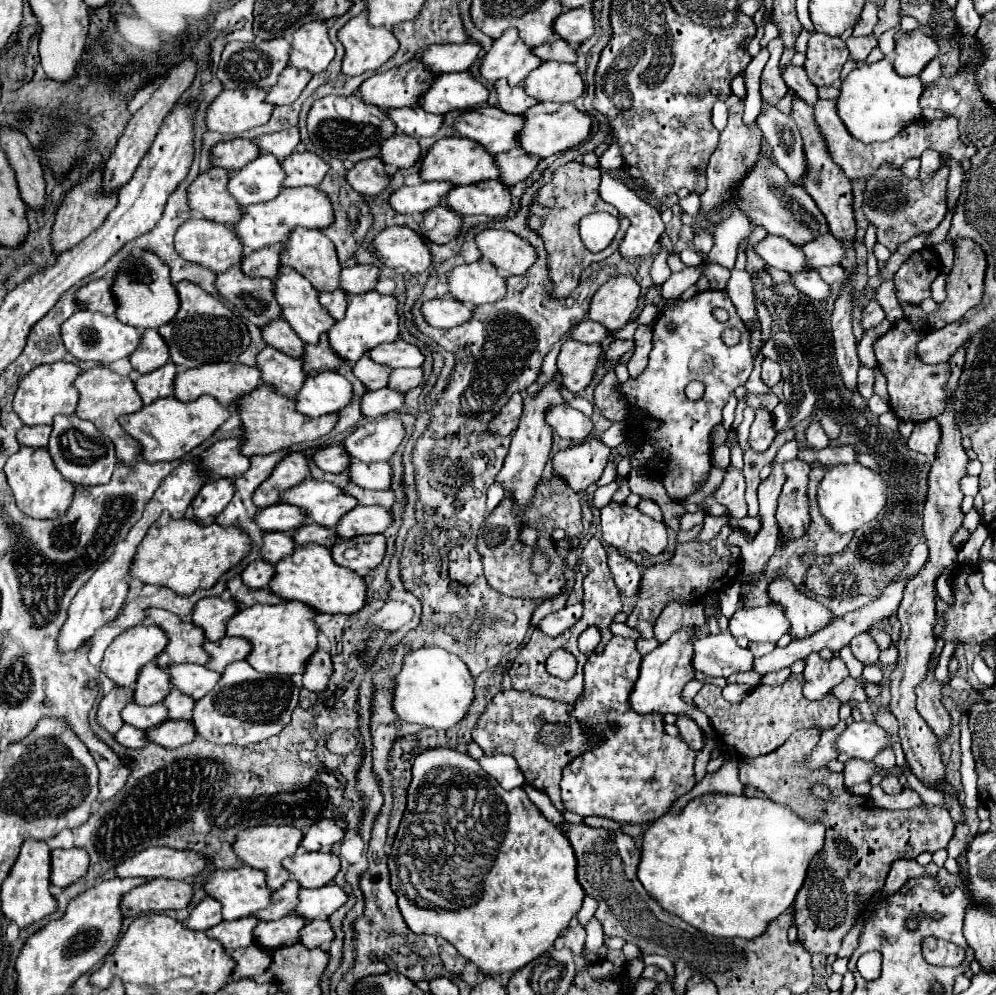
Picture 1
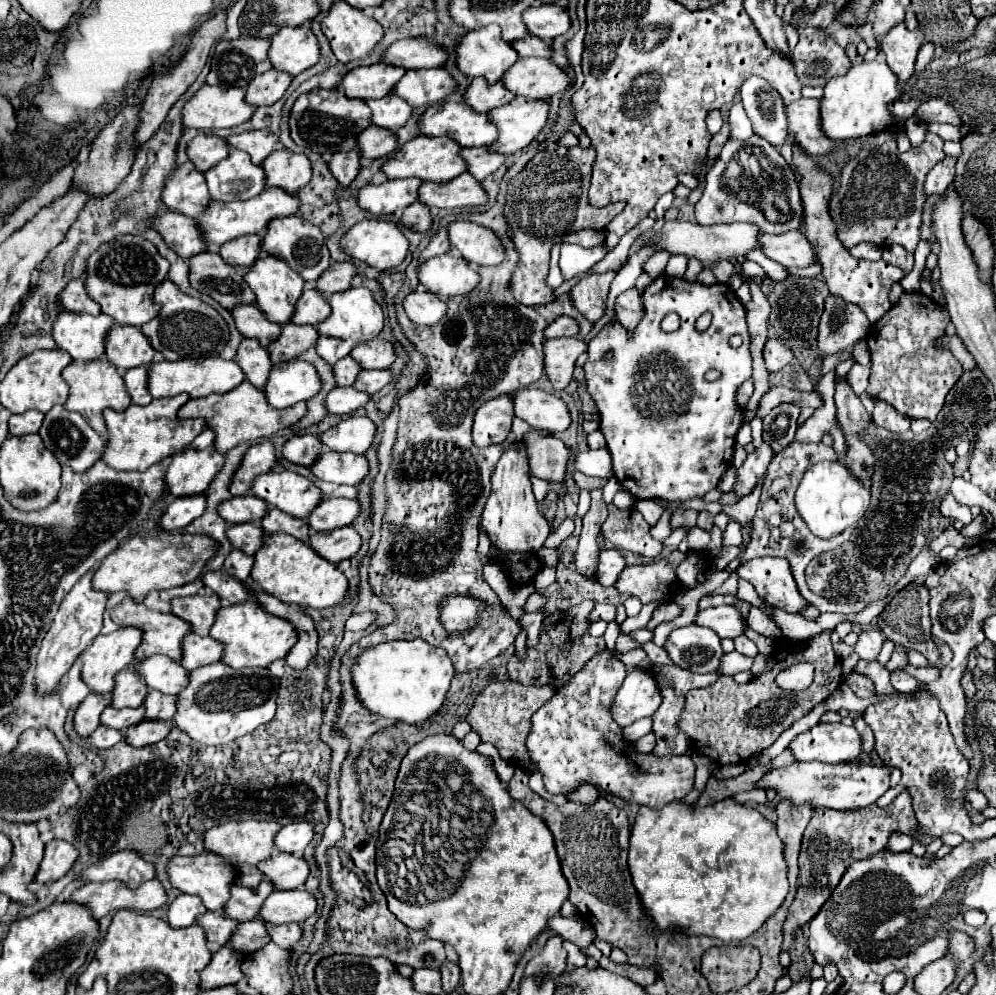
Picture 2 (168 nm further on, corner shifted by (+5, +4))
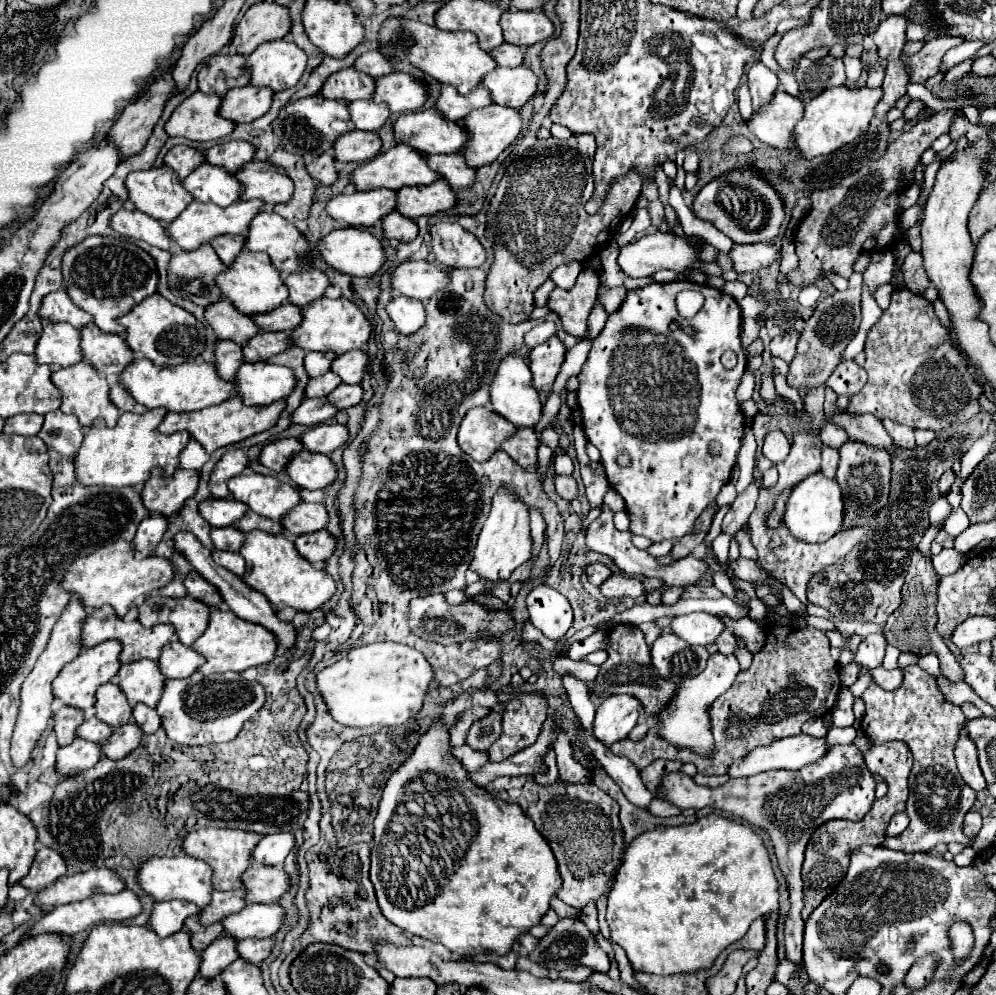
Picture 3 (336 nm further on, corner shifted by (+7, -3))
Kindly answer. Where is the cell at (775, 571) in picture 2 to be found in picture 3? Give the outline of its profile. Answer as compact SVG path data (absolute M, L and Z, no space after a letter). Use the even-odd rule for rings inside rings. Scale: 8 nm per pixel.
M738 558L734 562L728 560L728 566L734 570L734 574L746 582L754 582L756 586L762 584L762 580L768 578L768 574L758 566L758 562L748 560L748 558Z

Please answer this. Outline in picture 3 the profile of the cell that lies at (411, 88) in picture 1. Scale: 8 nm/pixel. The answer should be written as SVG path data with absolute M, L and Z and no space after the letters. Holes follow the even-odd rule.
M346 68L346 70L340 70L332 76L328 76L328 80L322 84L320 94L324 98L343 99L346 102L368 100L374 96L374 80L370 76L366 76L364 72Z

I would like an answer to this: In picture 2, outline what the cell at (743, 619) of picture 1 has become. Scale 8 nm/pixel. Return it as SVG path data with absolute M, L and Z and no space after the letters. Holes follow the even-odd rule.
M720 605L720 607L710 607L704 611L698 611L698 617L694 623L716 631L722 639L724 637L734 639L734 637L742 635L744 629L748 627L748 621L734 605Z

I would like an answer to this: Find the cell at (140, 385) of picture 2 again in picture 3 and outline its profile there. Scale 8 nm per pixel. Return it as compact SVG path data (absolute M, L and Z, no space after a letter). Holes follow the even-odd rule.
M118 382L110 384L110 400L122 412L136 412L136 414L146 412L146 408L142 404L136 404L136 400L132 400L132 396Z

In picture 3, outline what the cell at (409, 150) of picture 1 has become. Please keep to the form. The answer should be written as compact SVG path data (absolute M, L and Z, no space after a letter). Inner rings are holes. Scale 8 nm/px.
M362 130L346 132L344 136L340 136L340 140L336 140L336 144L332 144L336 160L358 164L372 160L372 156L378 156L380 146L382 142L374 132L362 132Z

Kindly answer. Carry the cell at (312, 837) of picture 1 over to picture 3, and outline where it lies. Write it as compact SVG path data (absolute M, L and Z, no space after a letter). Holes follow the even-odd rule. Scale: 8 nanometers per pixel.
M290 832L268 834L256 844L256 848L252 852L252 860L266 864L266 866L280 868L284 858L290 854L292 846L294 846L294 836Z

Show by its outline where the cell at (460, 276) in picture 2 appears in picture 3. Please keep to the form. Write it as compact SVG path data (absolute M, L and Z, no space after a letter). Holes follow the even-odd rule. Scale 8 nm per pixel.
M406 260L390 274L392 290L420 302L426 302L438 288L444 288L446 284L446 270L426 260Z

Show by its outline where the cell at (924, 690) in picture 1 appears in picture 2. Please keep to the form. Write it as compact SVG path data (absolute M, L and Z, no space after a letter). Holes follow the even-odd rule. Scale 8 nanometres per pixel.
M892 671L892 687L896 691L902 691L902 693L910 695L920 687L920 683L918 683L918 679L906 675L904 671Z

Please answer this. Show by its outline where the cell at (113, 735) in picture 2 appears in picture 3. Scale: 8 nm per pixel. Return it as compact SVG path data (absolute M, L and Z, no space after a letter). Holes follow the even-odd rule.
M76 738L72 744L64 746L56 754L56 772L64 778L76 776L88 768L92 768L100 760L100 744Z

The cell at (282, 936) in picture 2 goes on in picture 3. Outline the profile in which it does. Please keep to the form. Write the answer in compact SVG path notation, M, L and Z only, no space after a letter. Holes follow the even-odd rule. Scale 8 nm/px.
M264 938L264 940L238 940L236 944L236 950L238 950L238 956L250 964L260 964L268 958L270 950L272 950L272 944L274 940L272 938Z

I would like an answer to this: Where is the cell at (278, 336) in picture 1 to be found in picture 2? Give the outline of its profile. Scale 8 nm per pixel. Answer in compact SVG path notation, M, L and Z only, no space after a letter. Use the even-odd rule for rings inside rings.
M238 305L236 309L232 309L232 315L242 335L258 339L262 347L268 347L282 333L282 327L274 325L272 321L266 321L266 315L256 305Z

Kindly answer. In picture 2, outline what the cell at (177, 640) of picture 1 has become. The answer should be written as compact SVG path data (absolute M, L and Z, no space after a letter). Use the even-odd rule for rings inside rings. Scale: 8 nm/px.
M126 597L118 607L114 607L110 611L110 617L116 625L134 625L134 627L144 631L144 641L136 649L136 659L144 661L146 657L160 653L160 655L168 655L174 661L180 661L180 657L182 657L182 637L186 637L186 633L190 633L190 625L186 621L182 621L180 617L176 617L174 613L162 613L162 611L148 609L142 603L136 603L132 597Z

